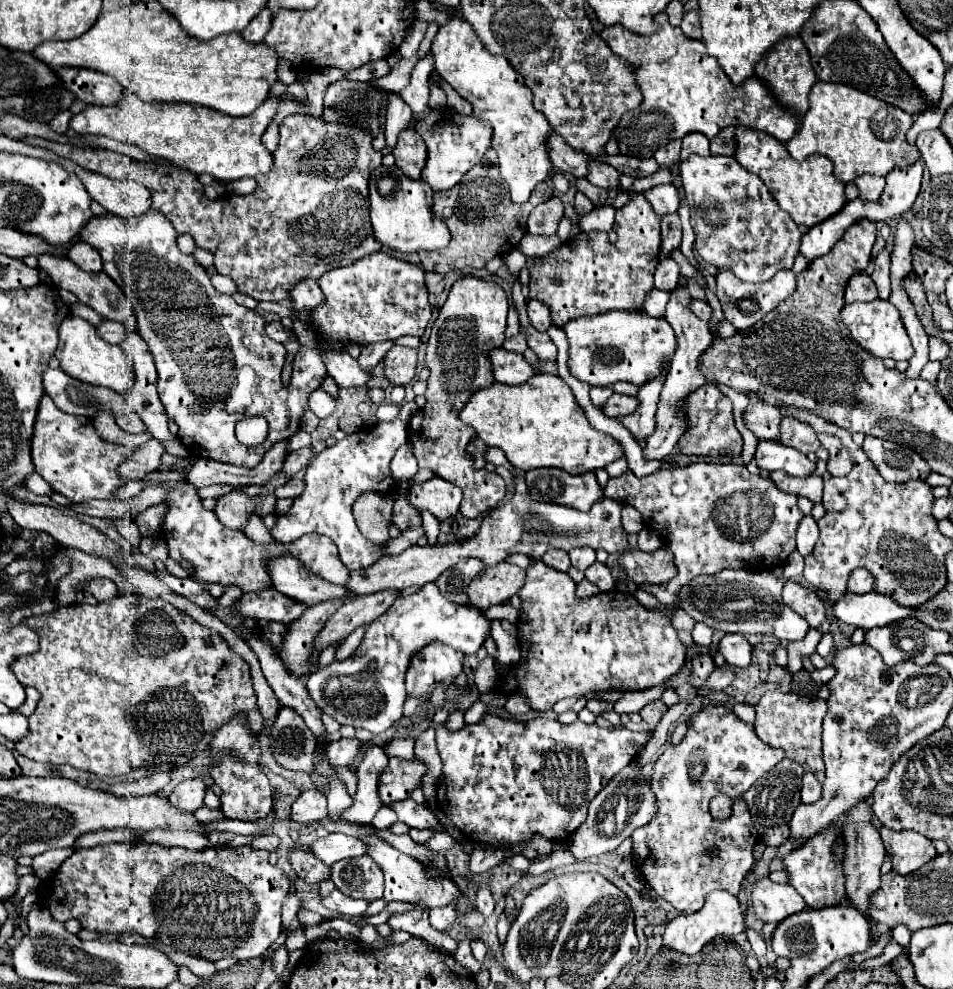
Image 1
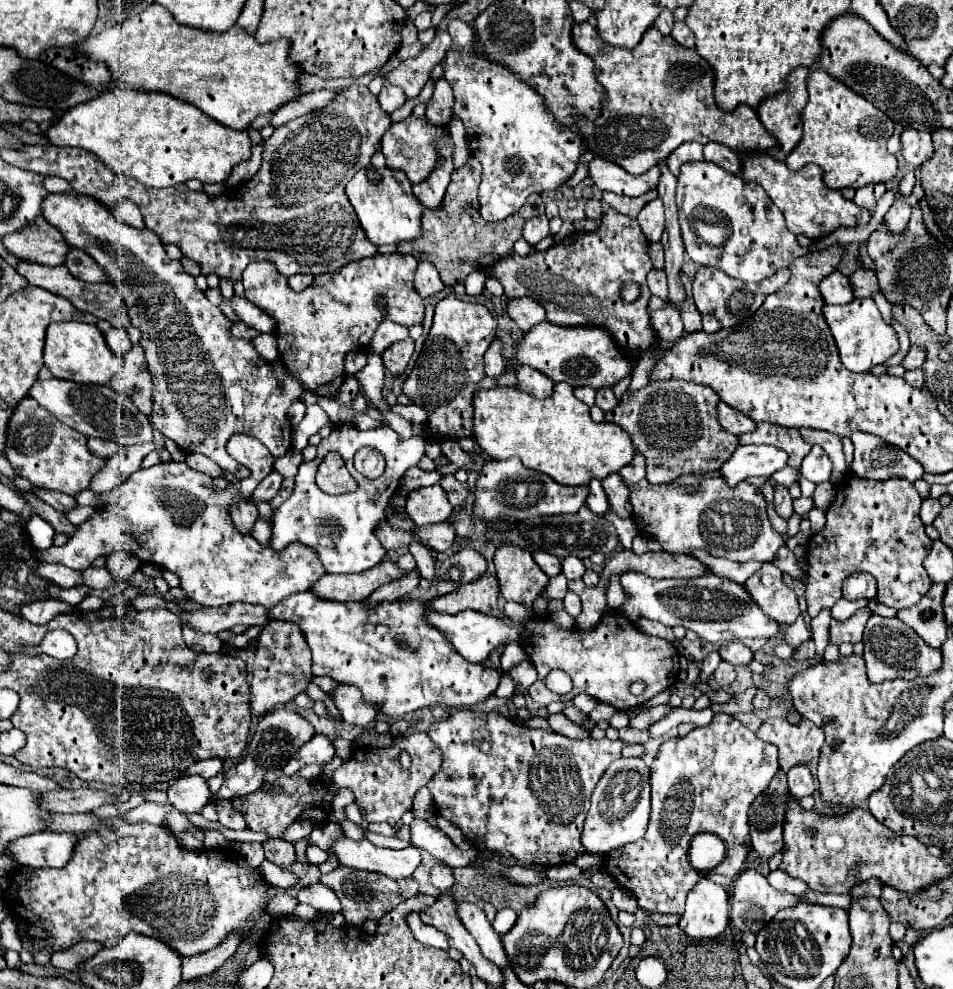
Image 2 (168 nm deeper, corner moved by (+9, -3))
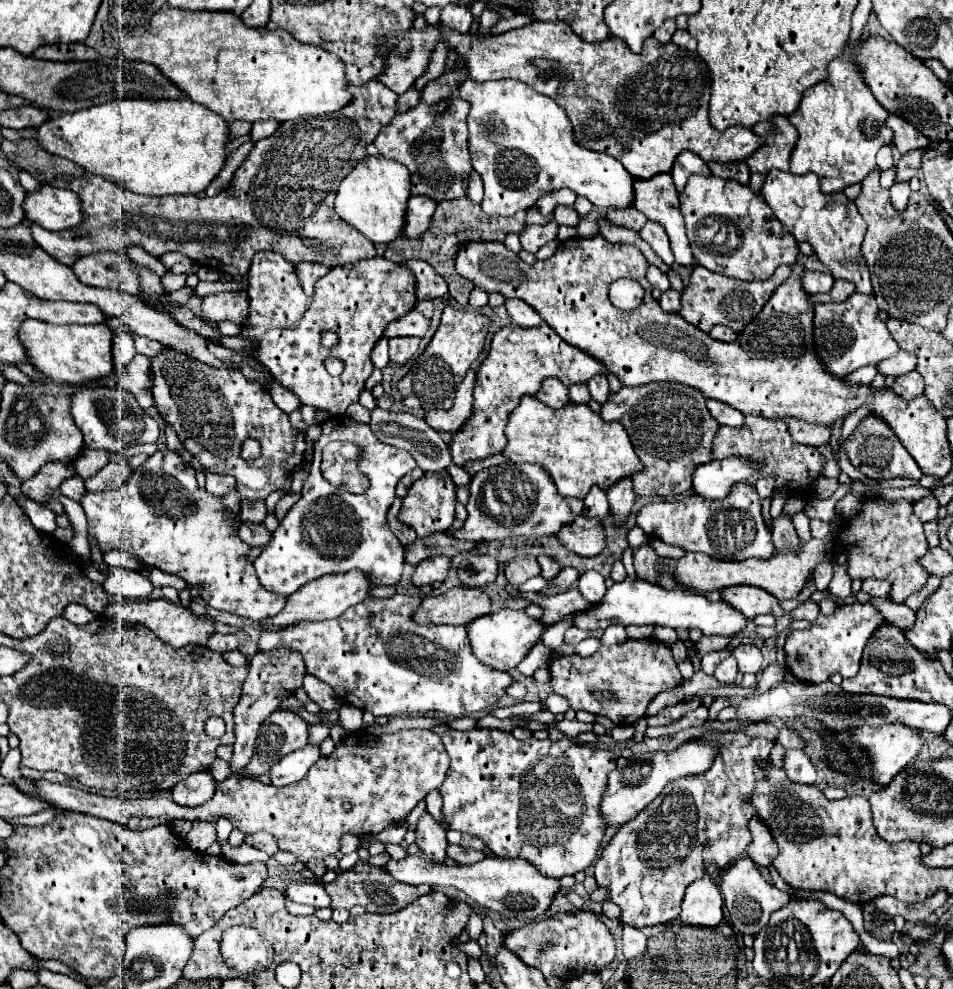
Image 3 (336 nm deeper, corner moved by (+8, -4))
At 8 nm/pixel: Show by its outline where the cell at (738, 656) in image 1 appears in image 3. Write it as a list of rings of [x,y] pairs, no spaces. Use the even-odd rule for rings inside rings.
[[[742,644],[732,650],[732,656],[738,660],[742,674],[758,674],[762,668],[762,654],[754,644]]]

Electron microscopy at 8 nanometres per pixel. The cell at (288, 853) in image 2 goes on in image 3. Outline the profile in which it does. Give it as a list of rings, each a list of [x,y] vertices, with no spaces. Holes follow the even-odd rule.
[[[266,832],[246,834],[246,836],[244,836],[244,842],[250,844],[250,846],[254,846],[254,848],[258,848],[258,850],[262,850],[262,852],[266,852],[268,856],[272,856],[272,854],[278,850],[274,836],[270,836],[270,834],[266,834]]]

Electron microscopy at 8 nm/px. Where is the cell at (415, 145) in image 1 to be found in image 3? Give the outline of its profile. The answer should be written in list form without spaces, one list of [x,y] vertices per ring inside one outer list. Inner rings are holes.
[[[450,96],[438,104],[426,104],[420,100],[420,104],[408,112],[396,114],[394,120],[376,136],[374,144],[380,154],[398,160],[410,170],[412,196],[428,196],[436,202],[466,196],[468,178],[472,172],[466,128],[468,108],[470,104],[458,96]]]

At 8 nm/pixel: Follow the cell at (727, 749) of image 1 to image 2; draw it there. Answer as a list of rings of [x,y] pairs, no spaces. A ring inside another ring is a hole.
[[[717,713],[713,721],[707,727],[693,729],[685,737],[675,737],[665,741],[659,747],[659,753],[651,765],[651,821],[649,829],[643,839],[635,843],[627,843],[625,847],[613,849],[607,853],[605,869],[615,877],[615,881],[629,889],[635,897],[641,909],[653,911],[653,913],[679,913],[685,911],[685,897],[687,893],[697,885],[697,879],[701,879],[701,873],[695,871],[687,859],[687,851],[691,845],[691,839],[697,833],[715,833],[725,843],[725,859],[719,863],[719,867],[707,871],[709,879],[713,879],[717,885],[725,887],[729,891],[733,879],[745,869],[745,859],[751,849],[751,837],[749,837],[749,825],[747,825],[747,809],[753,803],[753,799],[767,789],[769,781],[777,773],[777,747],[757,739],[753,731],[749,731],[741,721],[737,721],[733,715]]]

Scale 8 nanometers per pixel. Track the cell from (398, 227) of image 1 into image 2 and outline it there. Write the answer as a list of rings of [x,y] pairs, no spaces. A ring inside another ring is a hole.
[[[373,165],[359,169],[353,179],[347,183],[347,197],[359,217],[359,223],[367,235],[367,239],[381,245],[399,245],[403,241],[413,241],[421,237],[421,213],[423,207],[419,199],[413,195],[413,185],[405,177],[403,171],[391,171],[389,167],[375,169]]]

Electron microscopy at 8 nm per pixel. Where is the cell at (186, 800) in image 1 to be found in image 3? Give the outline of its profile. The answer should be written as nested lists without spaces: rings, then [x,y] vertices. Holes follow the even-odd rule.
[[[194,772],[194,776],[186,776],[180,784],[172,788],[172,798],[180,806],[200,806],[214,796],[216,784],[210,772]]]

